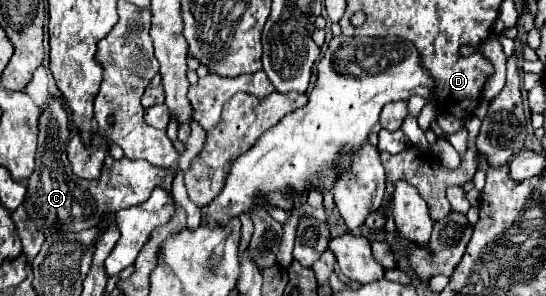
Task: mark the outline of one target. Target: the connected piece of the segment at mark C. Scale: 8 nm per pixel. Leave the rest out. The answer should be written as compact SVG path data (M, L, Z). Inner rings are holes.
M49 97L49 103L39 117L37 167L29 177L29 195L25 199L25 209L29 211L29 217L33 219L33 223L41 233L49 235L55 233L57 229L65 231L91 229L99 225L105 215L147 201L153 187L165 187L165 191L171 193L173 175L177 175L177 171L161 171L149 165L147 161L129 161L127 157L113 159L111 155L107 155L107 159L103 161L103 175L97 181L77 179L69 169L65 153L67 137L69 137L69 115L63 109L63 101Z

